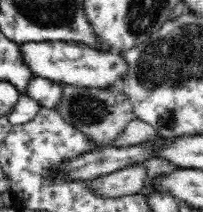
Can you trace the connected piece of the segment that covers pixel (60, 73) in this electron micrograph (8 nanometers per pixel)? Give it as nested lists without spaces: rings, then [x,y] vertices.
[[[23,42],[18,44],[18,53],[33,76],[79,87],[106,88],[119,83],[126,68],[119,53],[99,53],[73,42]]]

